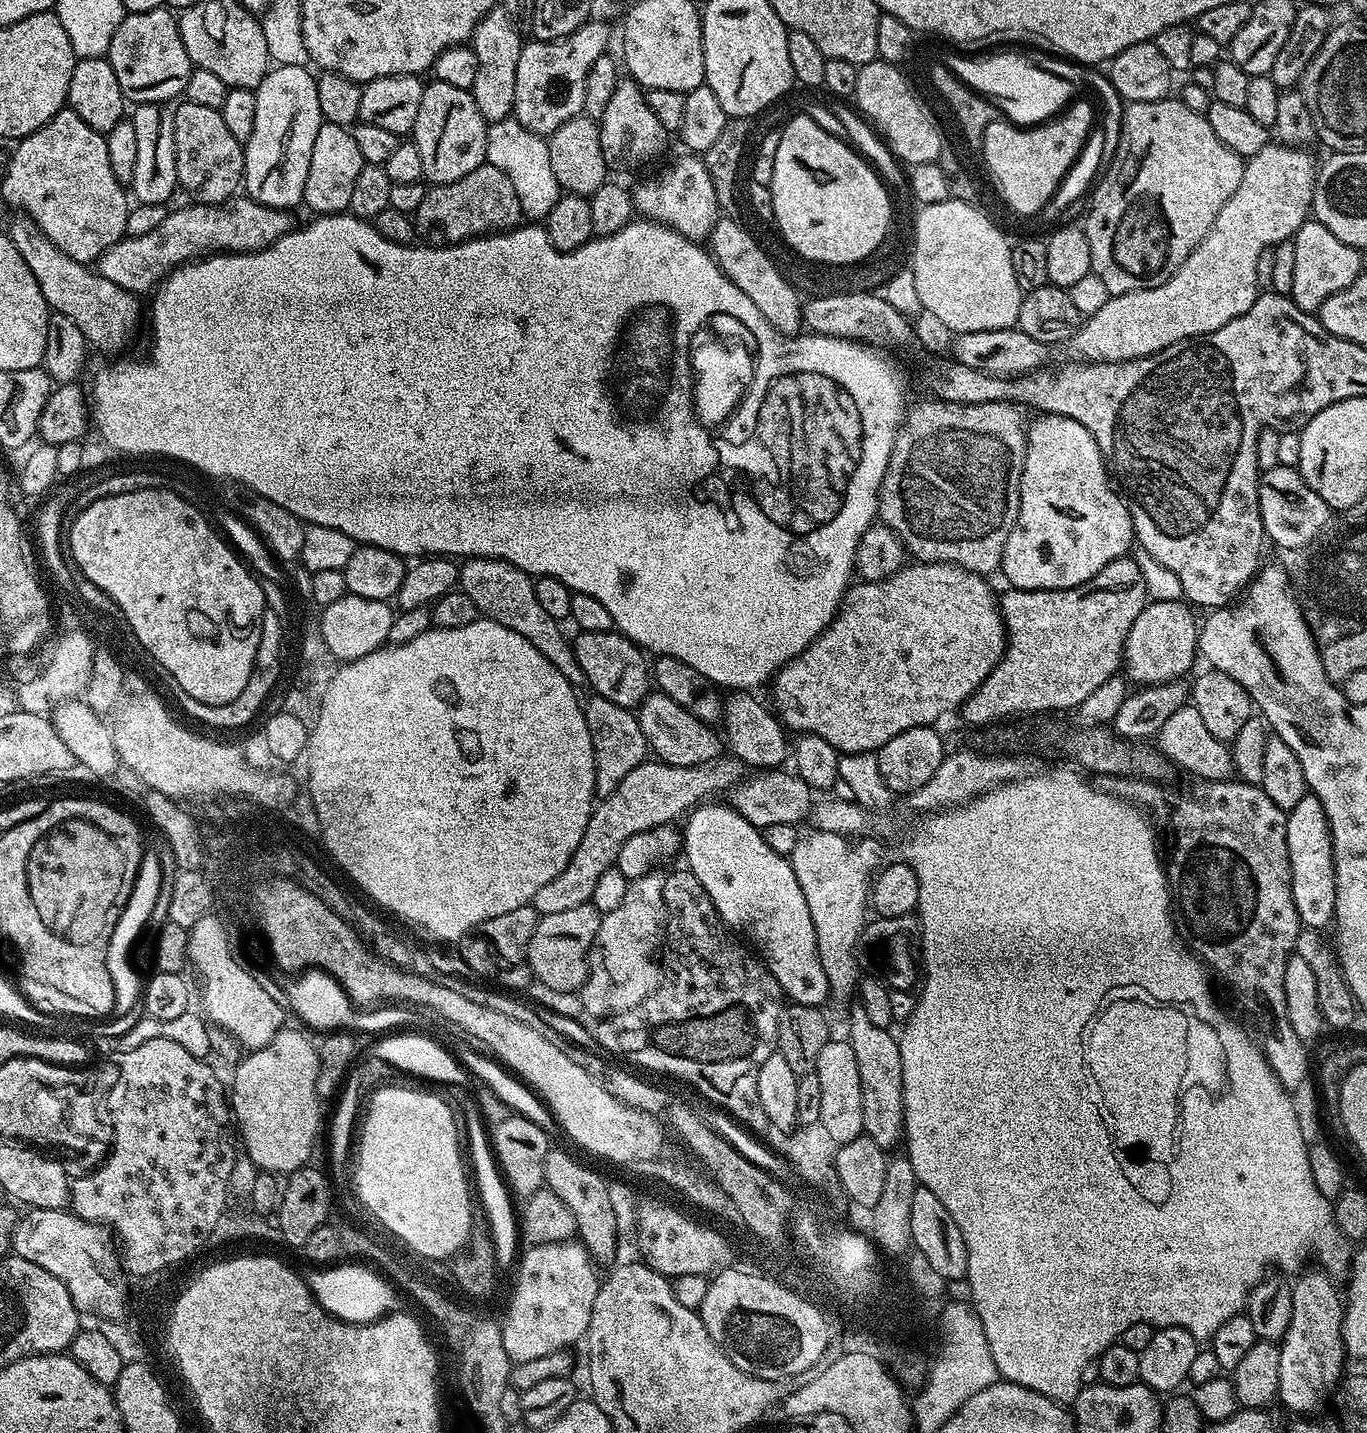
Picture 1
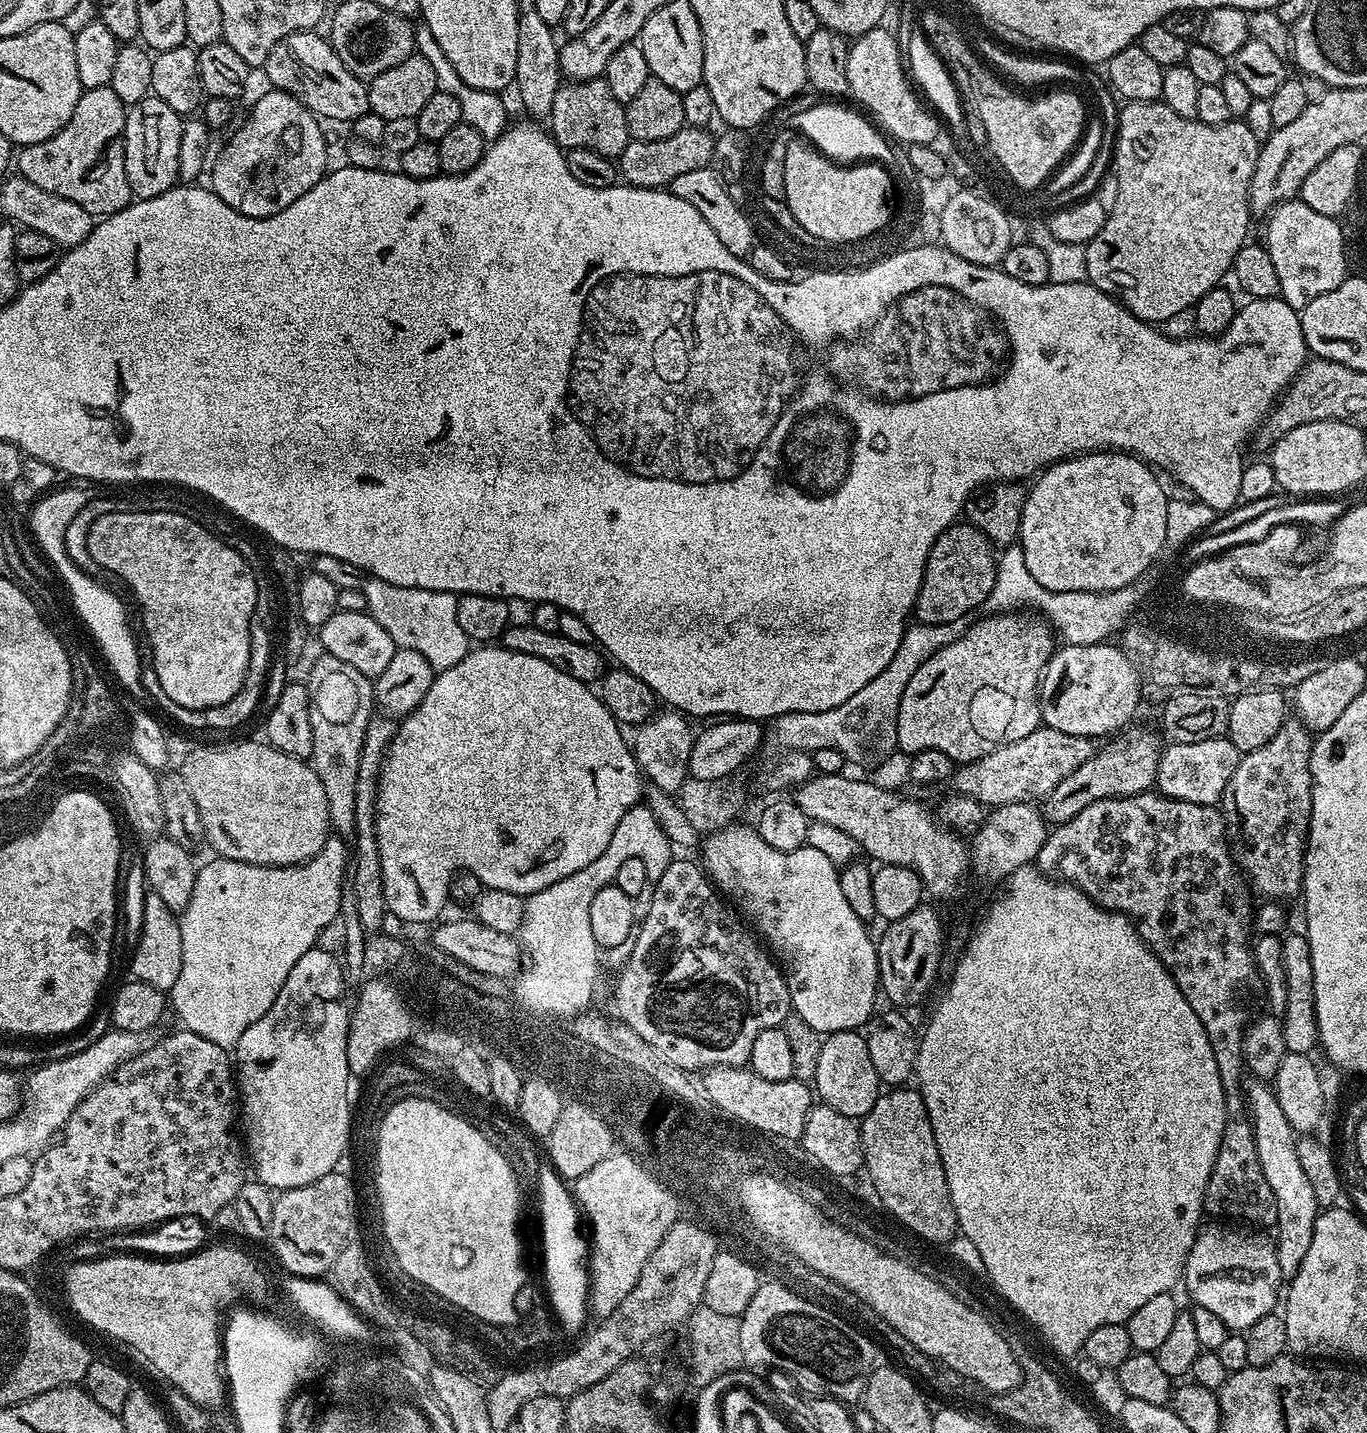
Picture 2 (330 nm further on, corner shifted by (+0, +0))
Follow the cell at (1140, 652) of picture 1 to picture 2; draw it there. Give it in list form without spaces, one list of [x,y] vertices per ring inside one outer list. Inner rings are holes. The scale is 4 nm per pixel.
[[[1112,642],[1094,645],[1072,645],[1065,643],[1053,651],[1052,657],[1040,678],[1040,718],[1047,727],[1062,730],[1062,734],[1097,738],[1107,732],[1116,732],[1136,712],[1140,704],[1142,676],[1136,673],[1132,660],[1123,647],[1115,648]]]

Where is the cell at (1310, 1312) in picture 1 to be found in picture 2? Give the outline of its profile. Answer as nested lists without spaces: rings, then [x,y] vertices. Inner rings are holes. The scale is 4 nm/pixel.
[[[1252,1078],[1243,1085],[1242,1095],[1252,1122],[1254,1146],[1258,1146],[1262,1174],[1266,1174],[1270,1190],[1274,1190],[1274,1202],[1278,1202],[1278,1218],[1274,1225],[1278,1270],[1281,1277],[1290,1278],[1302,1266],[1306,1250],[1310,1250],[1310,1238],[1314,1238],[1314,1222],[1321,1206],[1314,1198],[1314,1190],[1298,1159],[1298,1134],[1290,1122],[1286,1122],[1286,1114],[1282,1114],[1282,1106],[1278,1106],[1275,1091],[1265,1081]]]

